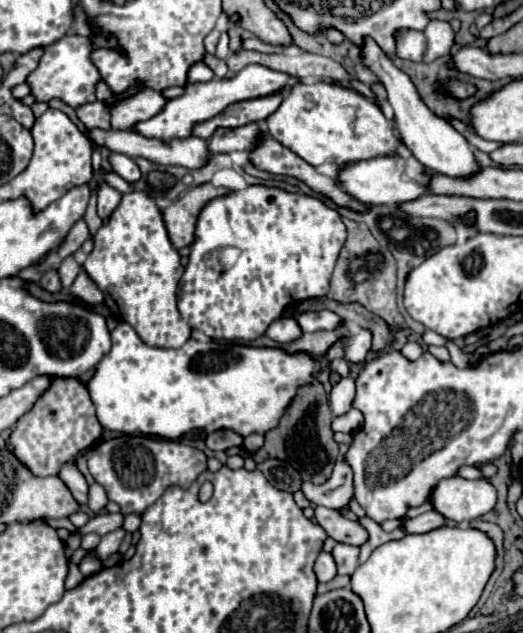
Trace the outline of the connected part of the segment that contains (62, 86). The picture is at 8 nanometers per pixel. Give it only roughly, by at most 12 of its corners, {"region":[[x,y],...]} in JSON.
{"region":[[72,34],[46,46],[28,76],[36,102],[94,102],[94,46],[114,40]]}

